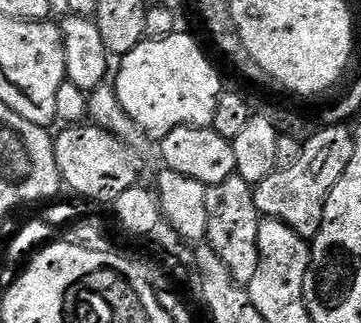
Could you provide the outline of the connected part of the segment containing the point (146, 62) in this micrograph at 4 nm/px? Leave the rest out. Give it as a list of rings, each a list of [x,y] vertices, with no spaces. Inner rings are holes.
[[[175,33],[163,39],[142,40],[132,53],[121,56],[112,86],[132,117],[139,132],[160,141],[177,127],[208,127],[213,124],[216,105],[224,84],[216,68],[210,64],[202,47],[190,35]],[[118,71],[118,76],[117,75]]]

